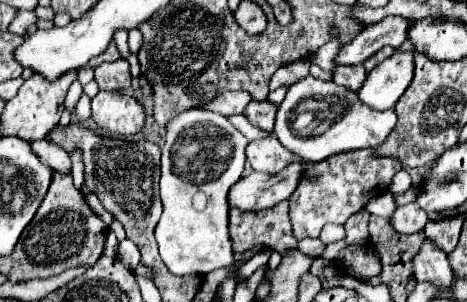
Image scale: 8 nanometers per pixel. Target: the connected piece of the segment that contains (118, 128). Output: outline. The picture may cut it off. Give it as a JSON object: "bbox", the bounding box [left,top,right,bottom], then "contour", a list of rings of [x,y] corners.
{"bbox":[91,92,145,136],"contour":[[[103,92],[91,98],[95,124],[111,136],[137,136],[145,128],[145,110],[133,96],[121,92]]]}

